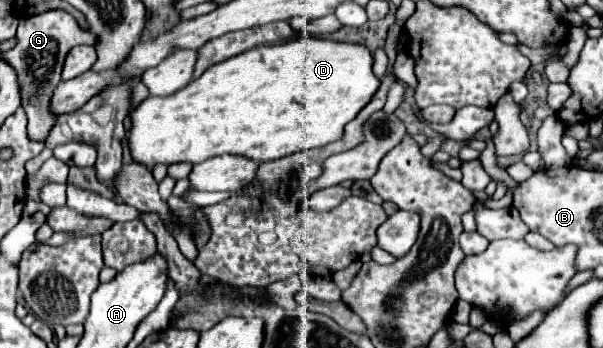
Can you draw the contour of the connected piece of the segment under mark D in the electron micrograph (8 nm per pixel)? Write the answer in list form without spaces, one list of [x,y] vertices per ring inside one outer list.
[[[300,37],[296,41],[288,41],[282,45],[262,45],[262,47],[254,47],[246,53],[240,53],[238,57],[230,57],[230,61],[224,61],[222,65],[212,65],[210,69],[206,69],[206,73],[202,73],[200,79],[192,79],[186,87],[182,87],[180,91],[168,95],[168,97],[146,97],[140,105],[136,105],[130,113],[130,129],[128,129],[128,149],[132,159],[138,165],[144,165],[146,169],[154,169],[158,163],[162,165],[172,165],[172,163],[202,163],[210,157],[216,155],[242,155],[242,157],[250,157],[252,161],[264,163],[264,161],[274,161],[298,151],[308,151],[314,147],[324,147],[326,143],[336,141],[338,137],[342,137],[344,125],[348,121],[352,121],[358,115],[358,109],[362,109],[366,105],[366,101],[372,99],[374,91],[378,89],[380,79],[374,75],[372,71],[372,55],[364,45],[352,45],[352,43],[336,43],[336,41],[326,41],[326,39],[316,39],[316,37]]]

